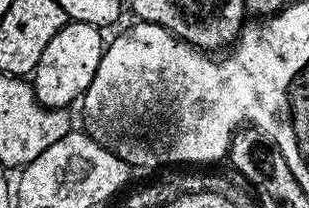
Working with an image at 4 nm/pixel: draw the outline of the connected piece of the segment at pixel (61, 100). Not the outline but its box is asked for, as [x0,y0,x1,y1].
[32,21,104,109]

